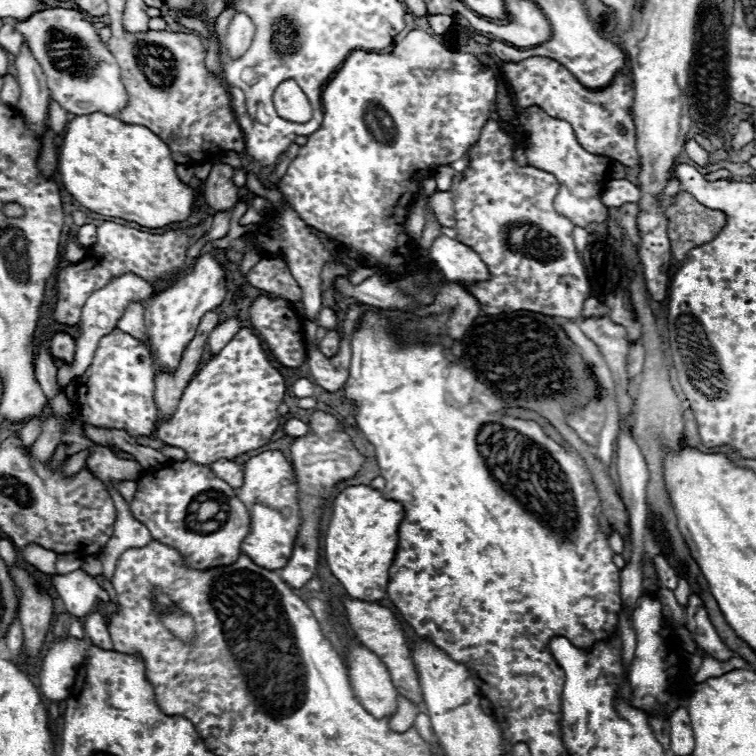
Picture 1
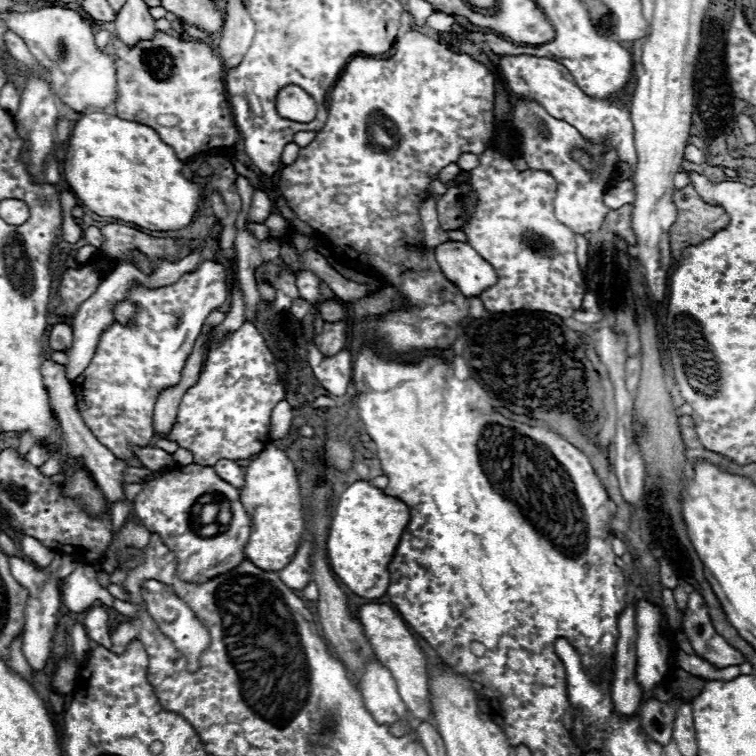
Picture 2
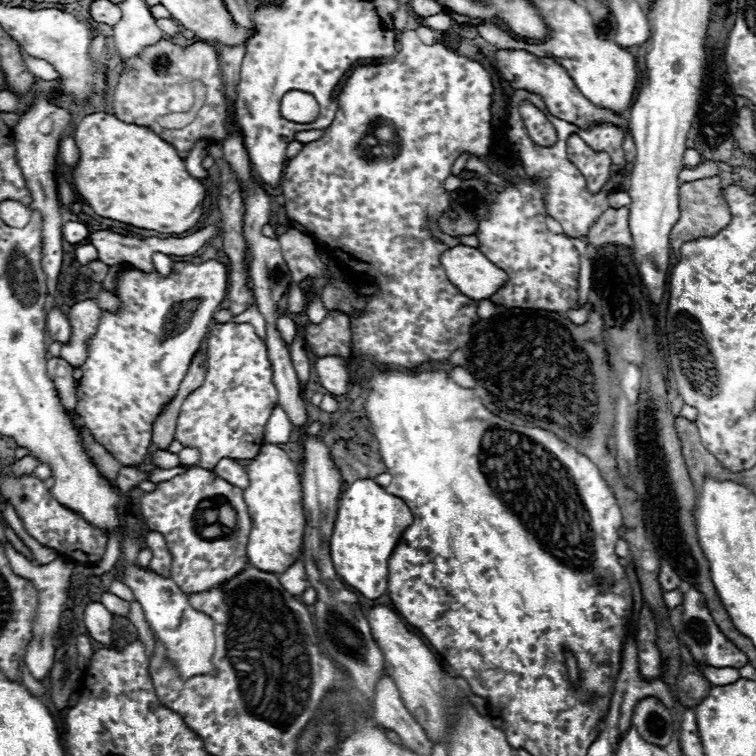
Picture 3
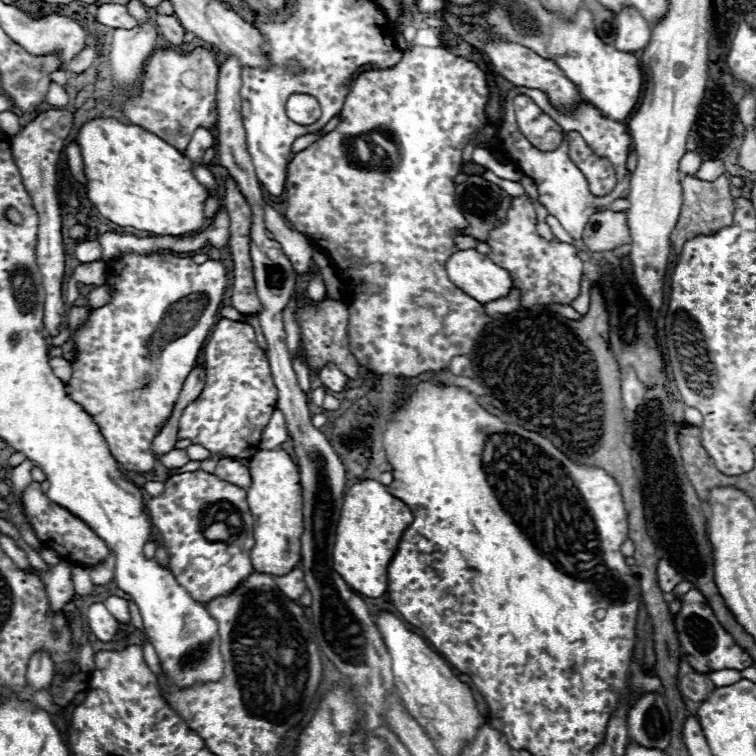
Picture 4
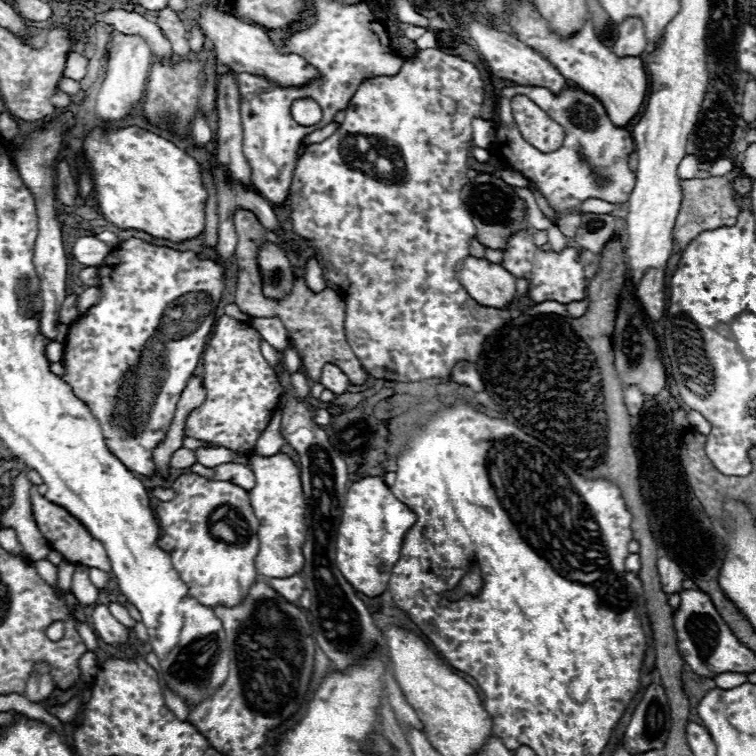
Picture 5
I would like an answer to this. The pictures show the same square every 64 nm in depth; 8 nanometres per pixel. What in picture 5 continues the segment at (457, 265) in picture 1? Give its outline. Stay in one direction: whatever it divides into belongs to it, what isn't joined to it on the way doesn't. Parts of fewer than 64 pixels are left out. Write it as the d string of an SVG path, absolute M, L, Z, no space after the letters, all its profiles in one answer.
M476 256L464 258L458 280L478 304L490 308L504 308L516 290L516 278L506 268Z

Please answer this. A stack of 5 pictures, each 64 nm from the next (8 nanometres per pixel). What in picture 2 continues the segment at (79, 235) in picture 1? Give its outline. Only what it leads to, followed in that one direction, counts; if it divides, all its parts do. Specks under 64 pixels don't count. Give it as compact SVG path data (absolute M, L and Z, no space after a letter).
M88 226L88 228L84 228L84 236L82 236L82 240L86 242L86 244L92 244L92 246L100 246L102 244L102 234L100 234L100 230L96 228L96 226Z

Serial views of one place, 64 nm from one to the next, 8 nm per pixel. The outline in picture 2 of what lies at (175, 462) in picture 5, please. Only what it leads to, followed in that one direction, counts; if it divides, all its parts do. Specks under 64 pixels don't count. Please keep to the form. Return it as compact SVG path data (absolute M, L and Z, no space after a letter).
M132 446L132 450L134 450L136 458L140 460L140 464L144 468L152 470L152 472L154 470L168 470L168 468L174 466L172 456L168 452L164 452L164 450L160 450L160 448L150 448L150 446L140 448L140 446Z

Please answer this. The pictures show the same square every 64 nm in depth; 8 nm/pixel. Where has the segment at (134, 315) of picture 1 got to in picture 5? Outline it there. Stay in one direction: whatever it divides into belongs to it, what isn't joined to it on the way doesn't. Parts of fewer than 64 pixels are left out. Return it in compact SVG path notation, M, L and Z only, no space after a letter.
M92 286L88 290L84 290L80 296L78 296L78 310L84 314L88 312L92 306L96 306L100 302L100 288L98 286Z

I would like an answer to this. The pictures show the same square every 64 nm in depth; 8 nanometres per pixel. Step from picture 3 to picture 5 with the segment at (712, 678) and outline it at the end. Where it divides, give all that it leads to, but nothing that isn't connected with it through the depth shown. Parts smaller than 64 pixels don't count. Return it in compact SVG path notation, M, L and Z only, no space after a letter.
M724 672L724 674L714 676L714 682L718 688L734 688L738 684L748 682L748 678L746 678L746 674L740 674L740 672Z

